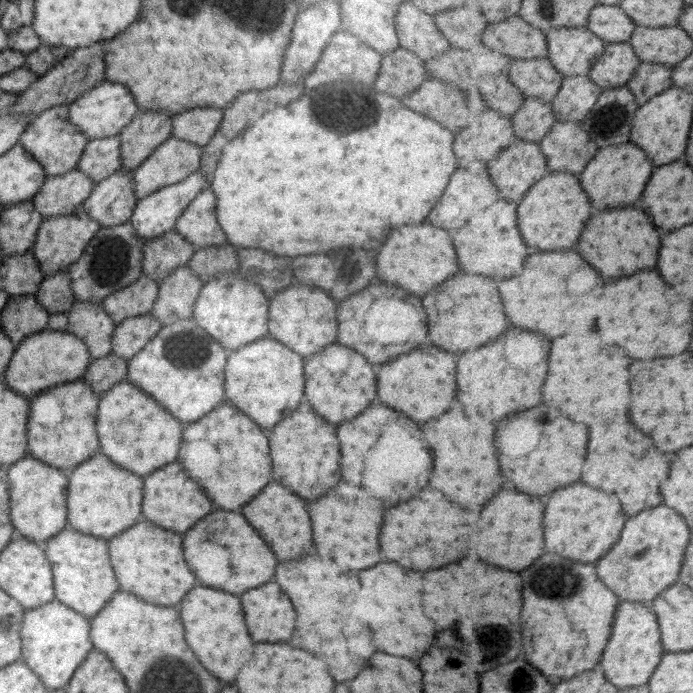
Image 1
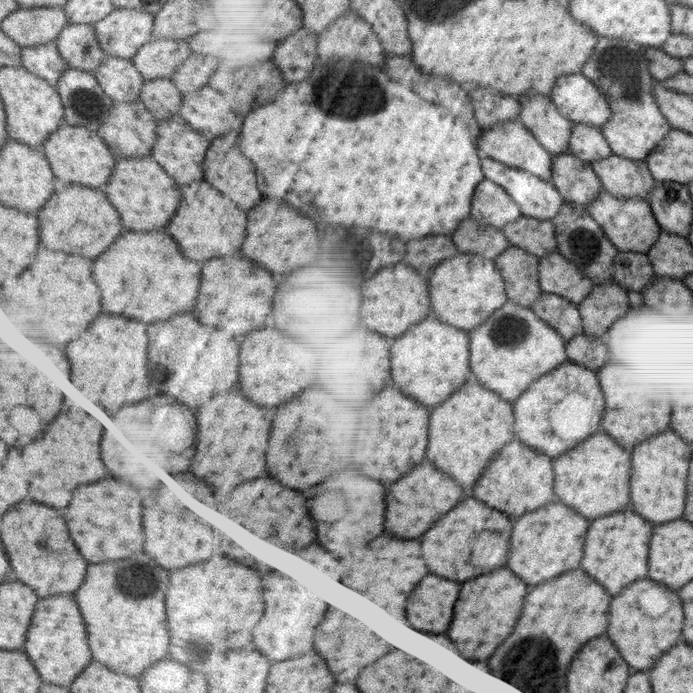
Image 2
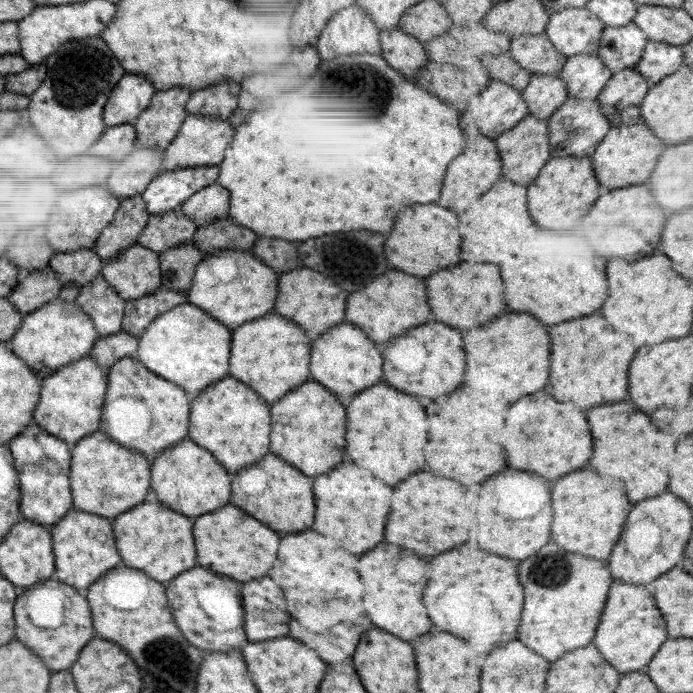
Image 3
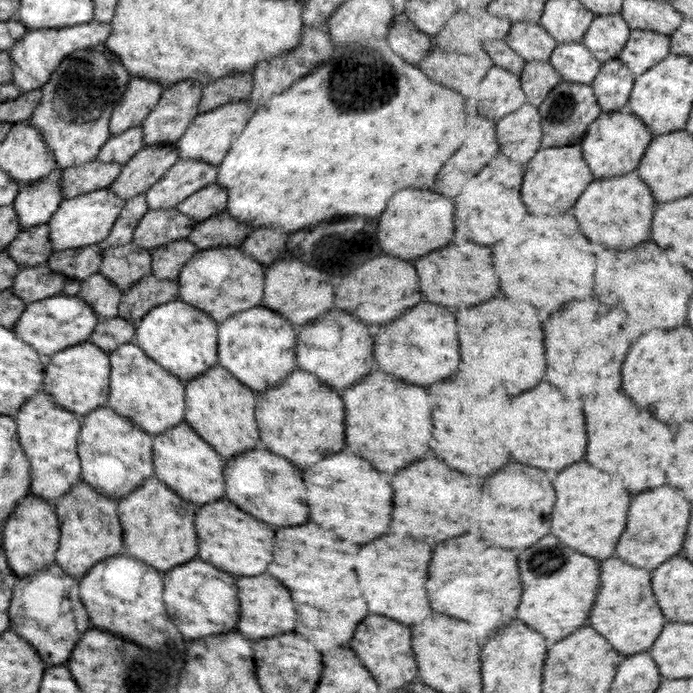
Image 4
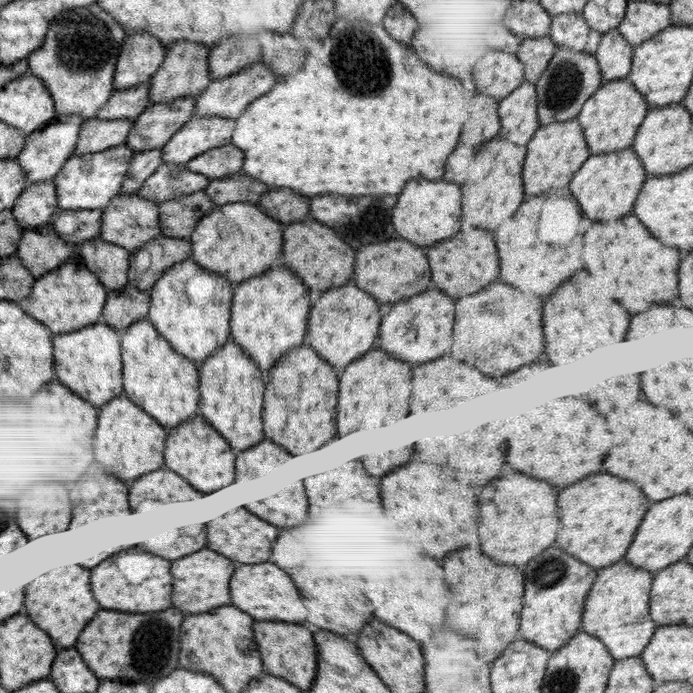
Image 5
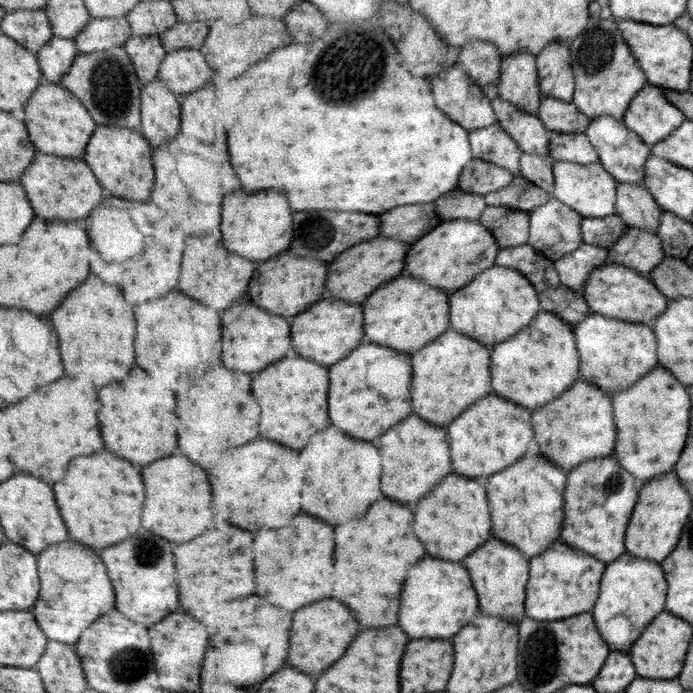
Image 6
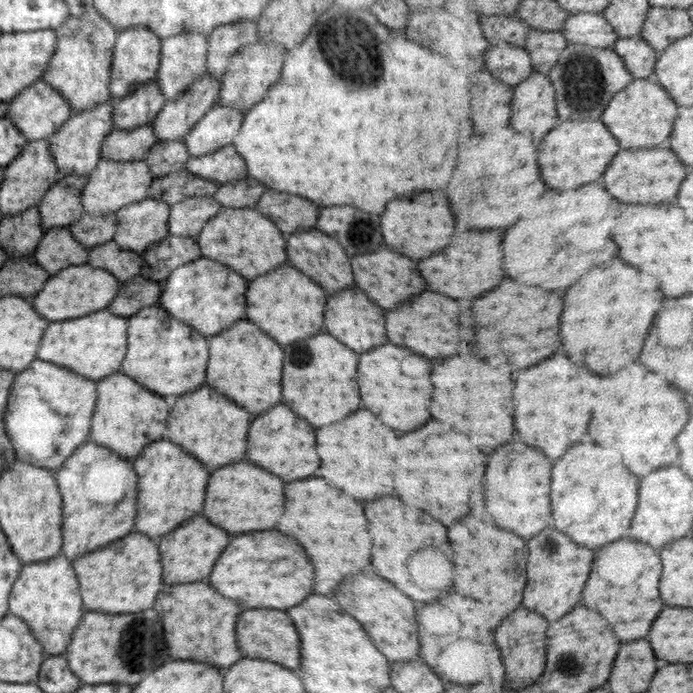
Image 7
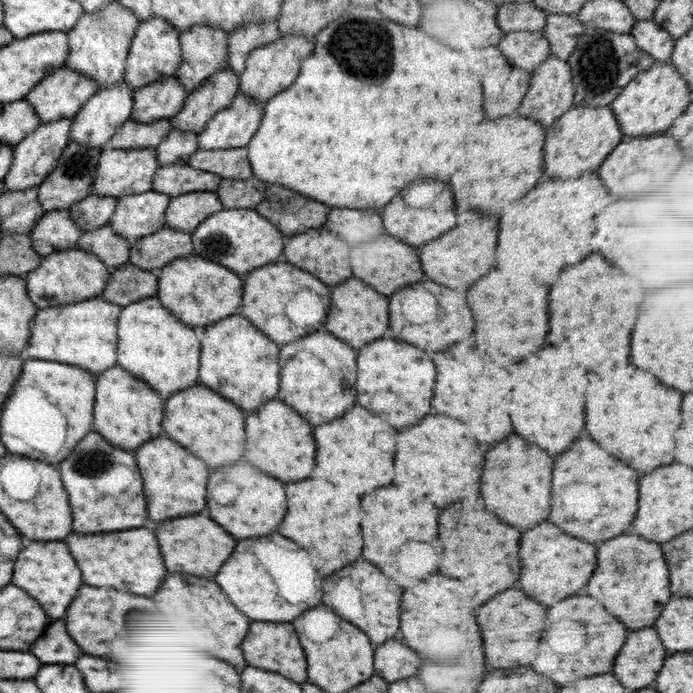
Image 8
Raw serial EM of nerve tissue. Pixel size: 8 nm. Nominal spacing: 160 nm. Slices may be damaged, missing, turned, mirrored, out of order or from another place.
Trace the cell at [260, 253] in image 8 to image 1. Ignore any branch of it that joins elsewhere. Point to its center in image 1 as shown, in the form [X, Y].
[232, 313]

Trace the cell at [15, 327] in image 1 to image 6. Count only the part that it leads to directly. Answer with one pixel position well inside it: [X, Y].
[640, 251]

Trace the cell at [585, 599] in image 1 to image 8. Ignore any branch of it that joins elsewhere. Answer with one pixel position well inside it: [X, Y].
[559, 563]

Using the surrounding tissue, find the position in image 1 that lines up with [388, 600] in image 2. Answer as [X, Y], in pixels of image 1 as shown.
[310, 608]

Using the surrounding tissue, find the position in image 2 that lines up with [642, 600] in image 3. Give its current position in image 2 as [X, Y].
[47, 603]

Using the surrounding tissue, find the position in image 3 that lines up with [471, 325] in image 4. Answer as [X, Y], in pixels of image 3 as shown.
[479, 332]

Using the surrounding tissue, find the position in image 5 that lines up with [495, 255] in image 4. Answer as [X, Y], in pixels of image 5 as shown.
[497, 251]

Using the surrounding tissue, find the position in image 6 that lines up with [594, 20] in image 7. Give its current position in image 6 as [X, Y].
[95, 13]

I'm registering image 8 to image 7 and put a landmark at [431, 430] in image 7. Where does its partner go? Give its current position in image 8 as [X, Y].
[430, 435]

